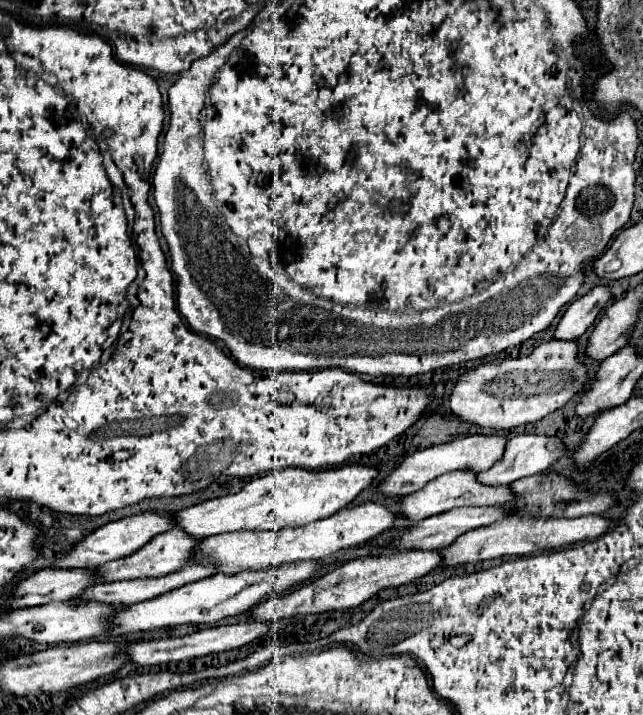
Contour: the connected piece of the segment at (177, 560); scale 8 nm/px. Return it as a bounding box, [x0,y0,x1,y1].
[98,528,196,582]

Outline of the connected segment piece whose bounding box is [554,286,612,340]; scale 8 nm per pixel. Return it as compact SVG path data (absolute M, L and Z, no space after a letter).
M596 286L588 294L576 298L564 312L554 332L554 338L560 338L560 340L580 338L596 322L598 314L610 300L612 300L610 286Z

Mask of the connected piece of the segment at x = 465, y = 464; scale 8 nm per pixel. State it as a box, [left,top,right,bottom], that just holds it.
[378,434,508,496]

